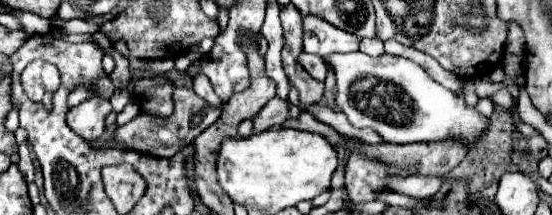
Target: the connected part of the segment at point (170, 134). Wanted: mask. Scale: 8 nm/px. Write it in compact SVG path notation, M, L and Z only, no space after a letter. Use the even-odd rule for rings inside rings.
M177 87L173 93L173 101L175 101L175 115L163 119L157 117L149 117L149 115L137 115L131 123L119 127L109 141L101 147L101 149L123 149L123 151L139 151L139 153L149 153L155 157L173 157L181 147L189 145L195 141L195 137L207 129L209 125L213 125L219 115L221 109L211 109L201 97L197 97L191 89L185 87Z

